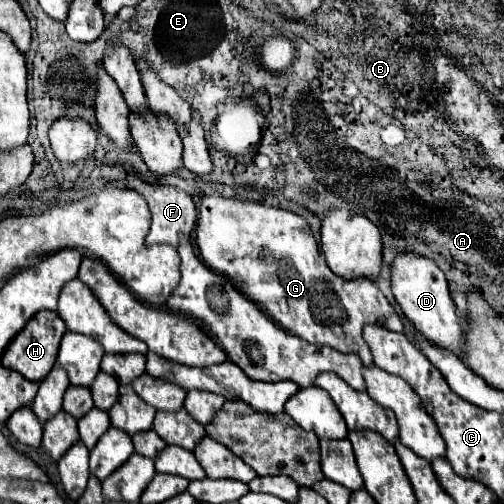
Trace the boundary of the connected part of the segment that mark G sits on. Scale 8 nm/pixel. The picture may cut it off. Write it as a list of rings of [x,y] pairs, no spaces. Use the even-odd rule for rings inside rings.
[[[204,195],[196,221],[196,243],[202,259],[210,269],[228,277],[236,289],[240,289],[250,301],[254,301],[262,311],[266,311],[282,329],[308,343],[330,345],[332,349],[342,353],[356,353],[362,363],[370,365],[372,353],[362,337],[362,327],[366,323],[376,323],[392,331],[404,331],[400,317],[380,293],[374,281],[338,279],[338,275],[330,271],[326,259],[318,251],[318,243],[312,237],[308,223],[292,211],[266,207],[260,201],[242,201],[238,197]]]

